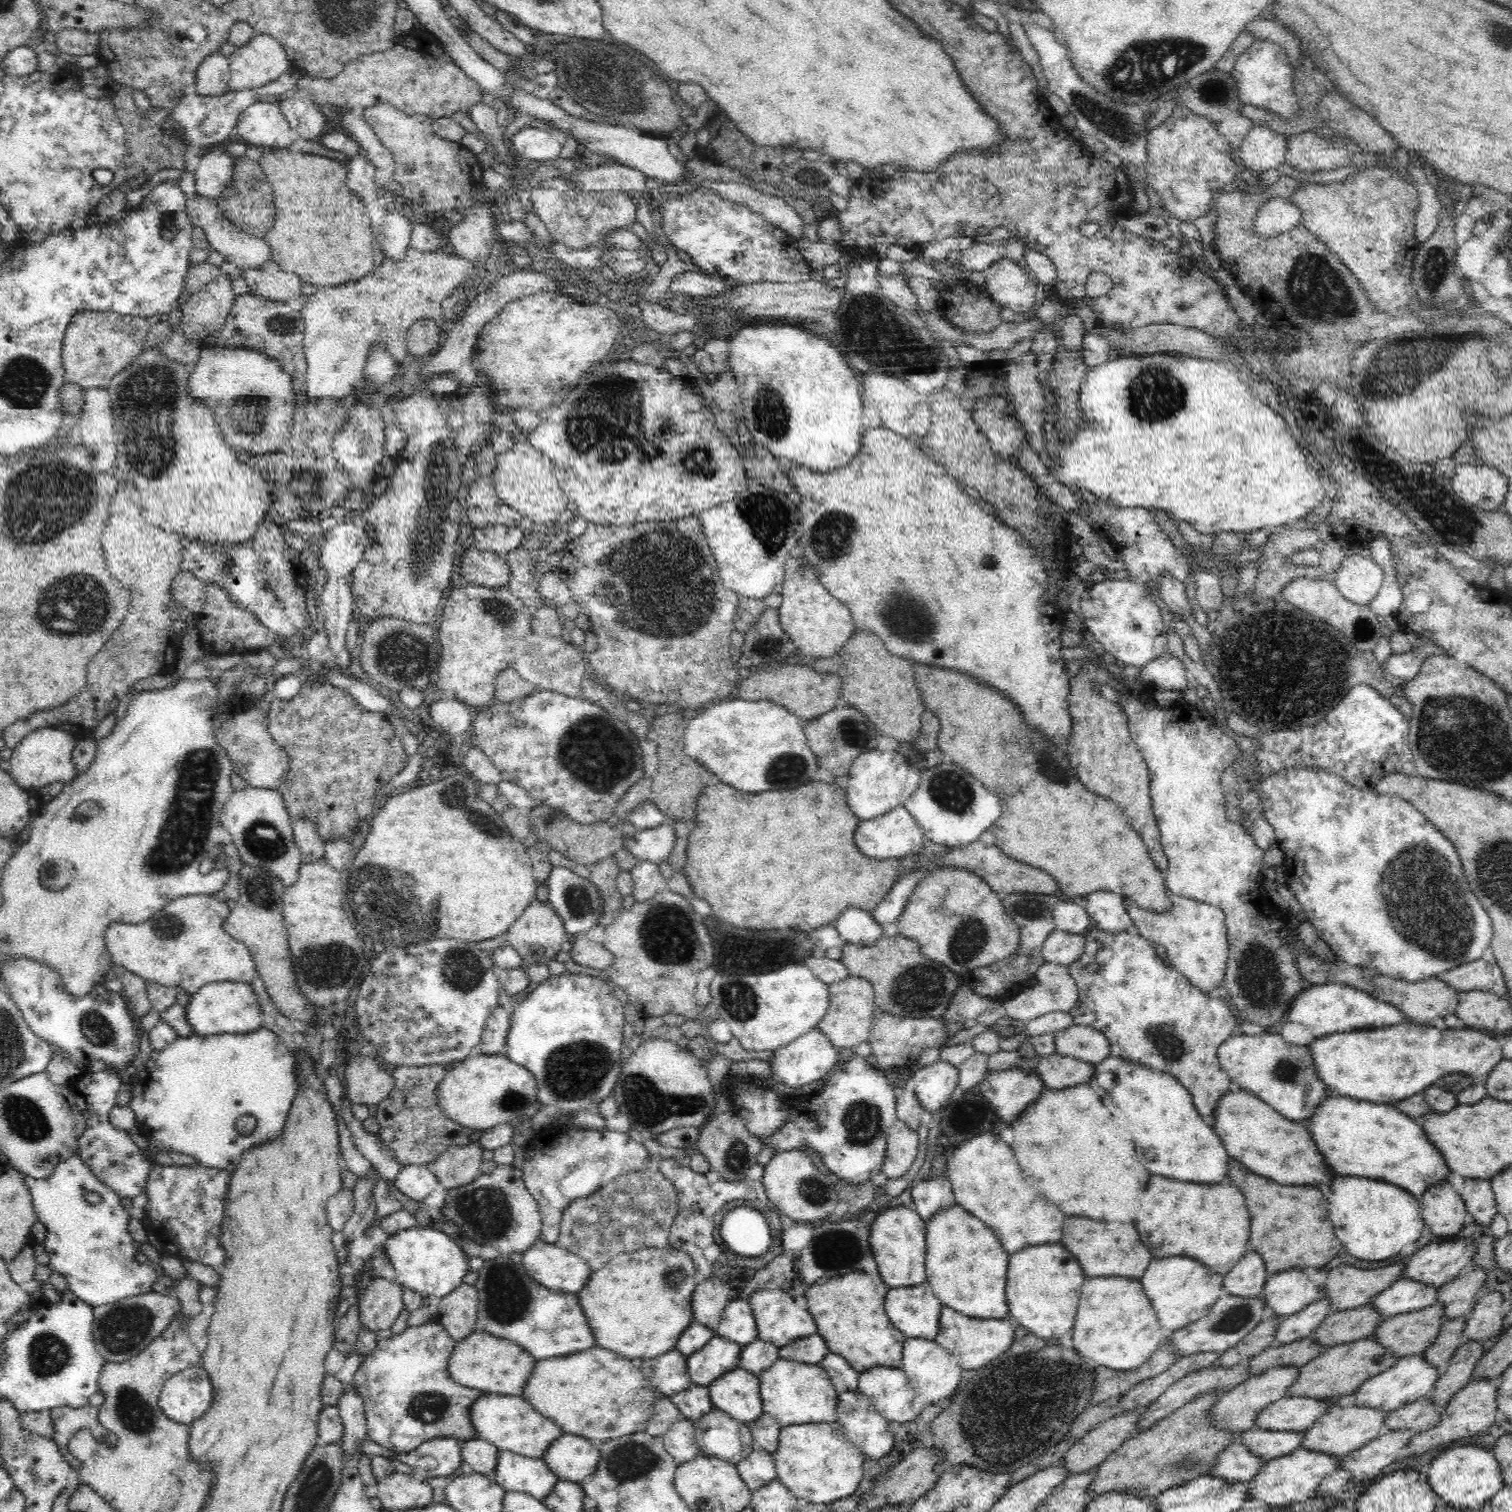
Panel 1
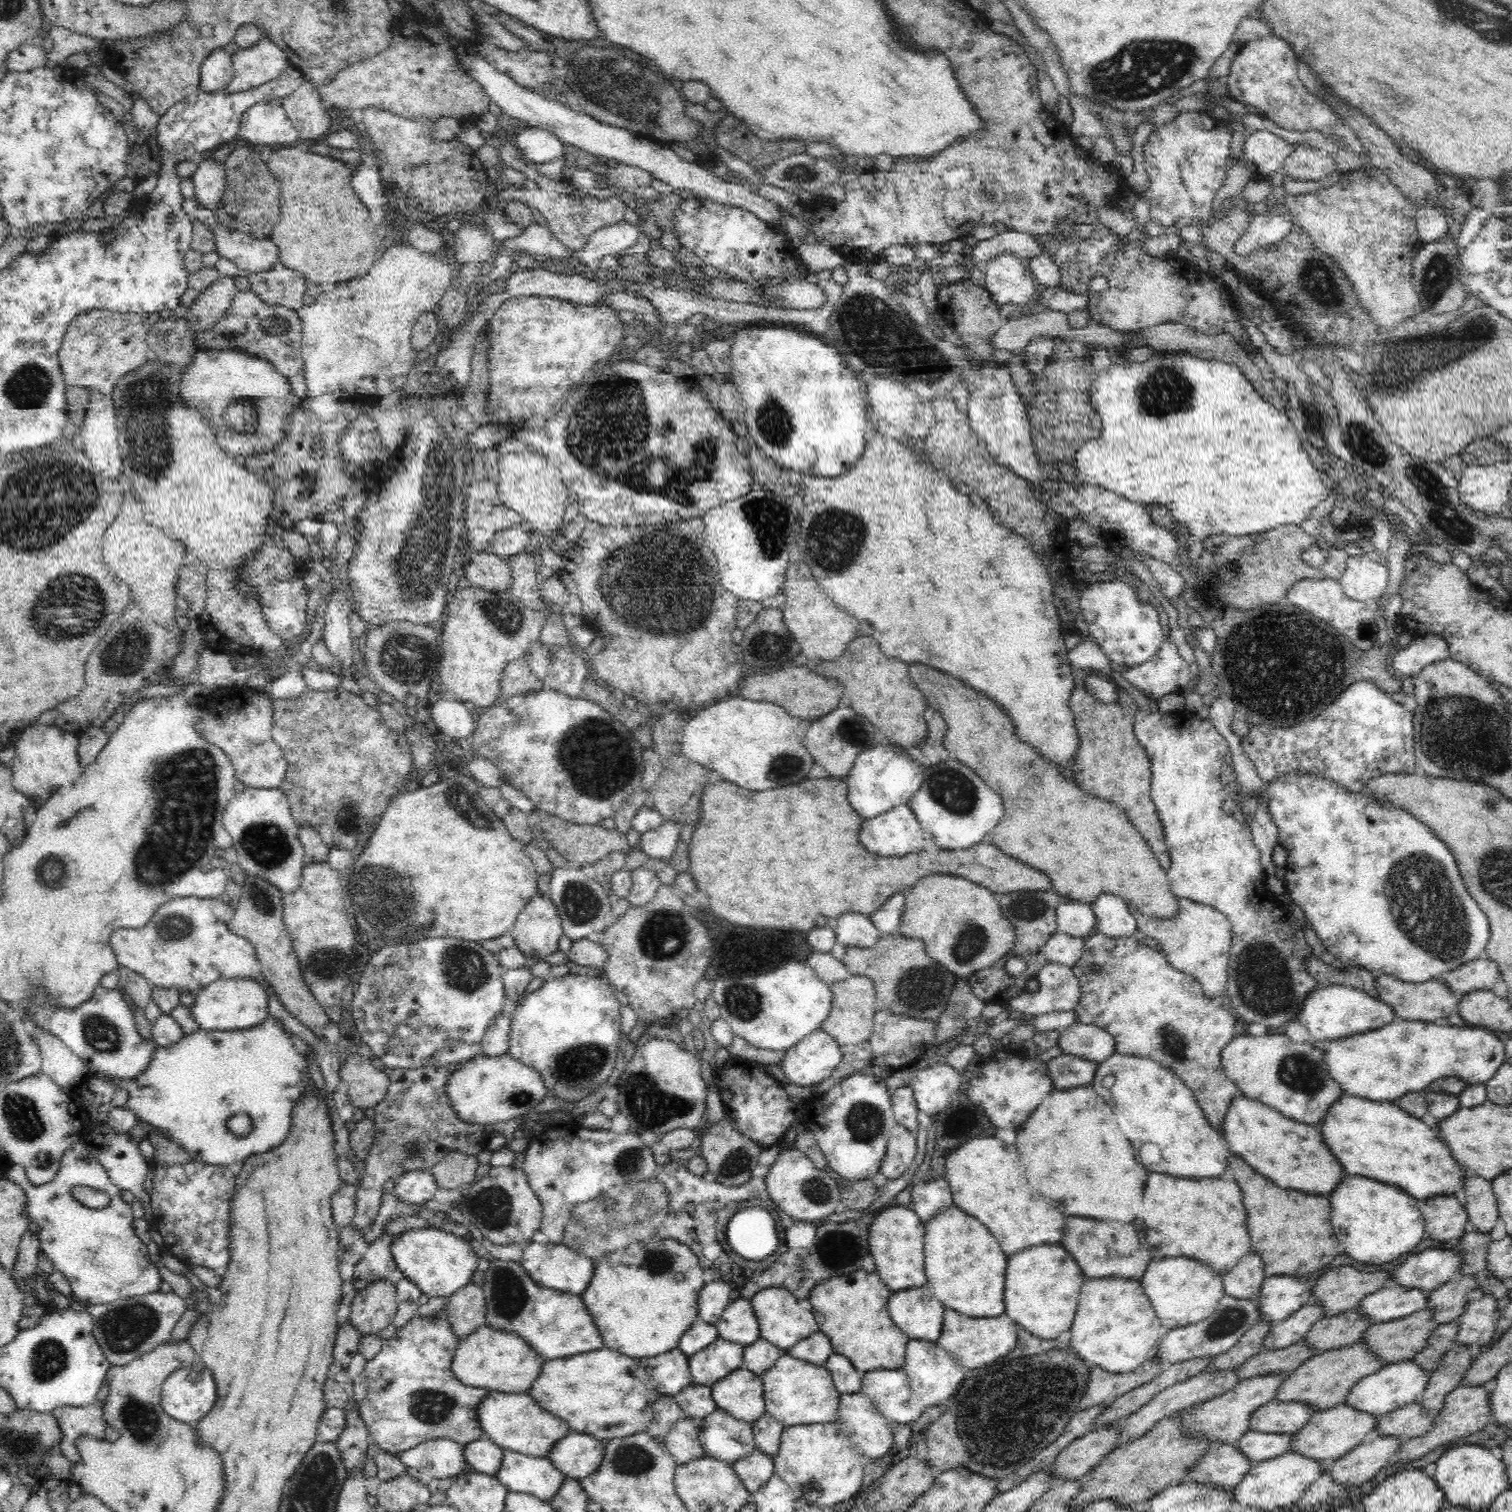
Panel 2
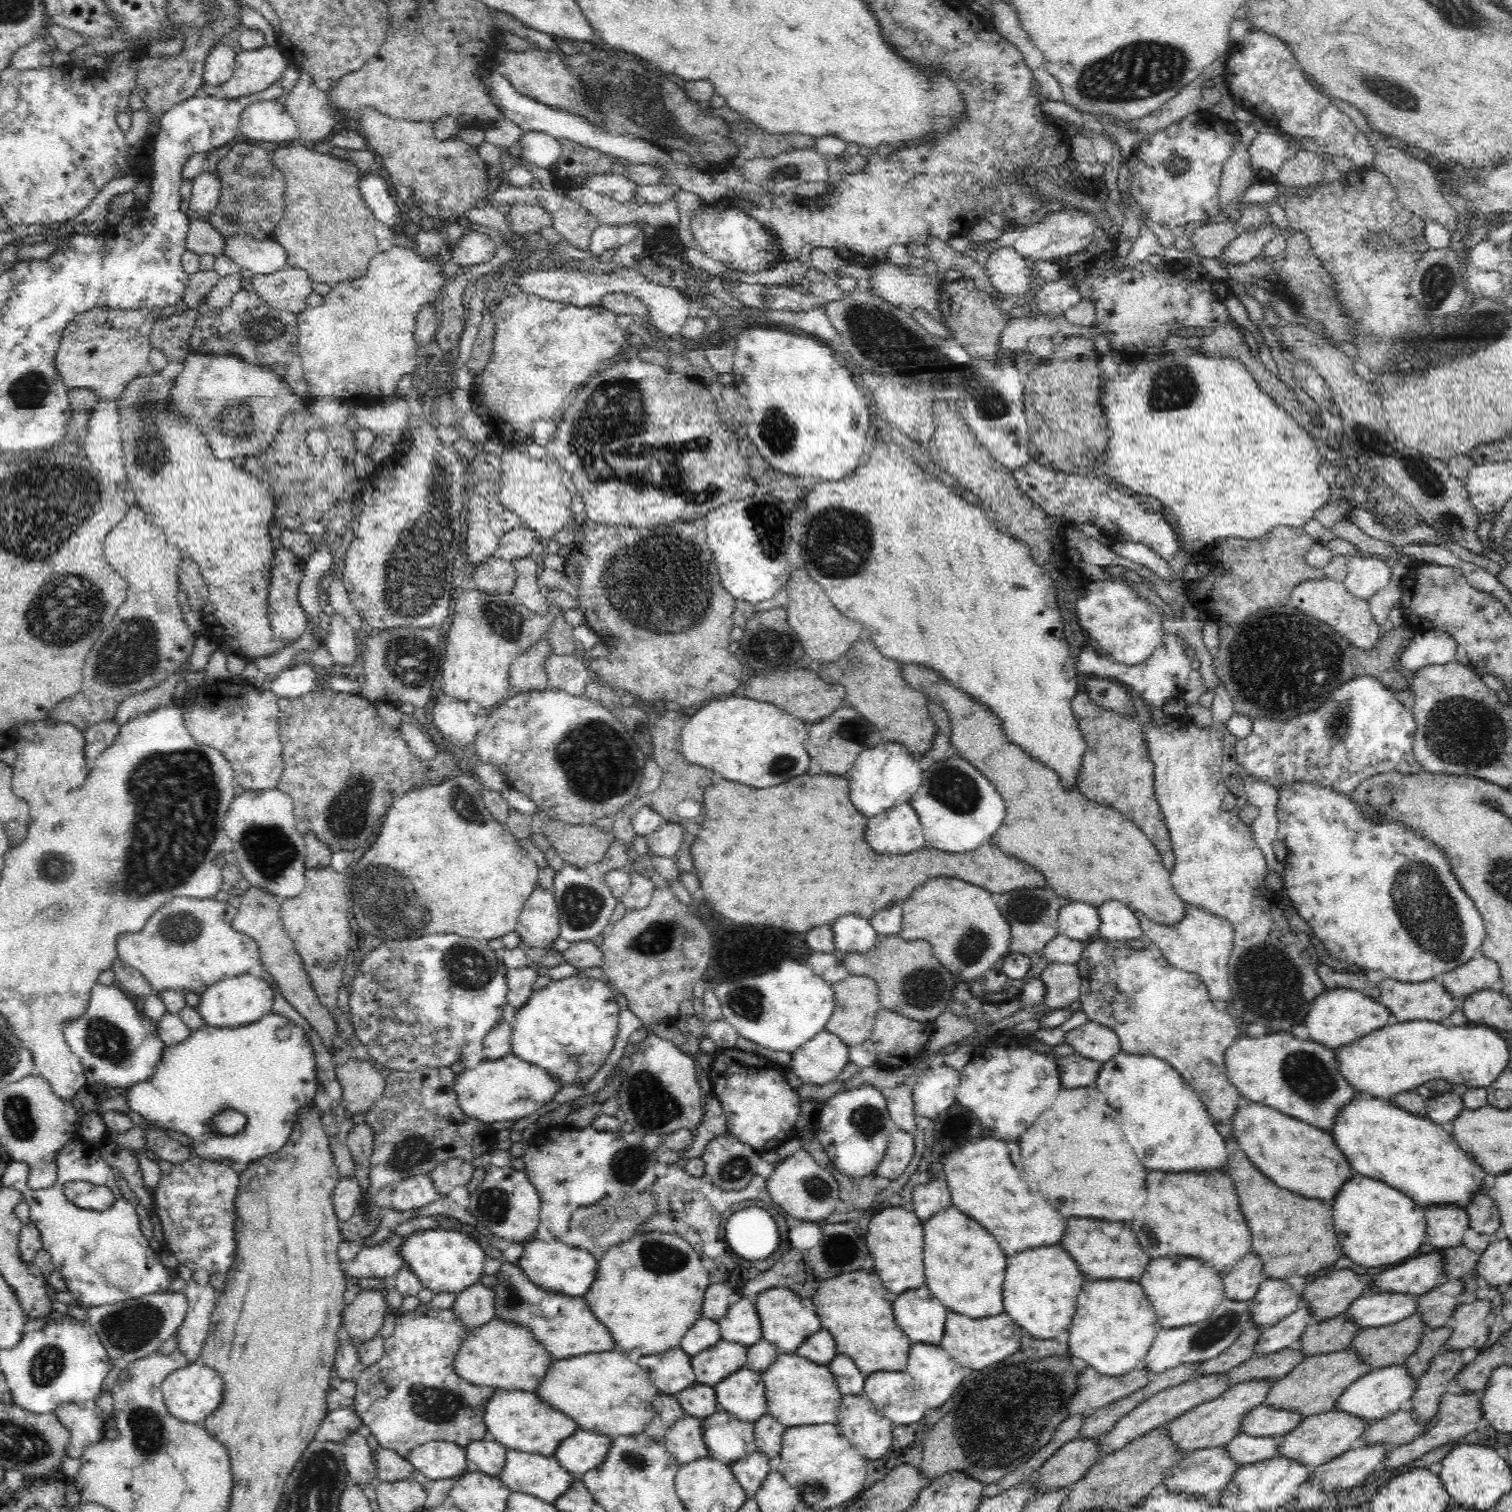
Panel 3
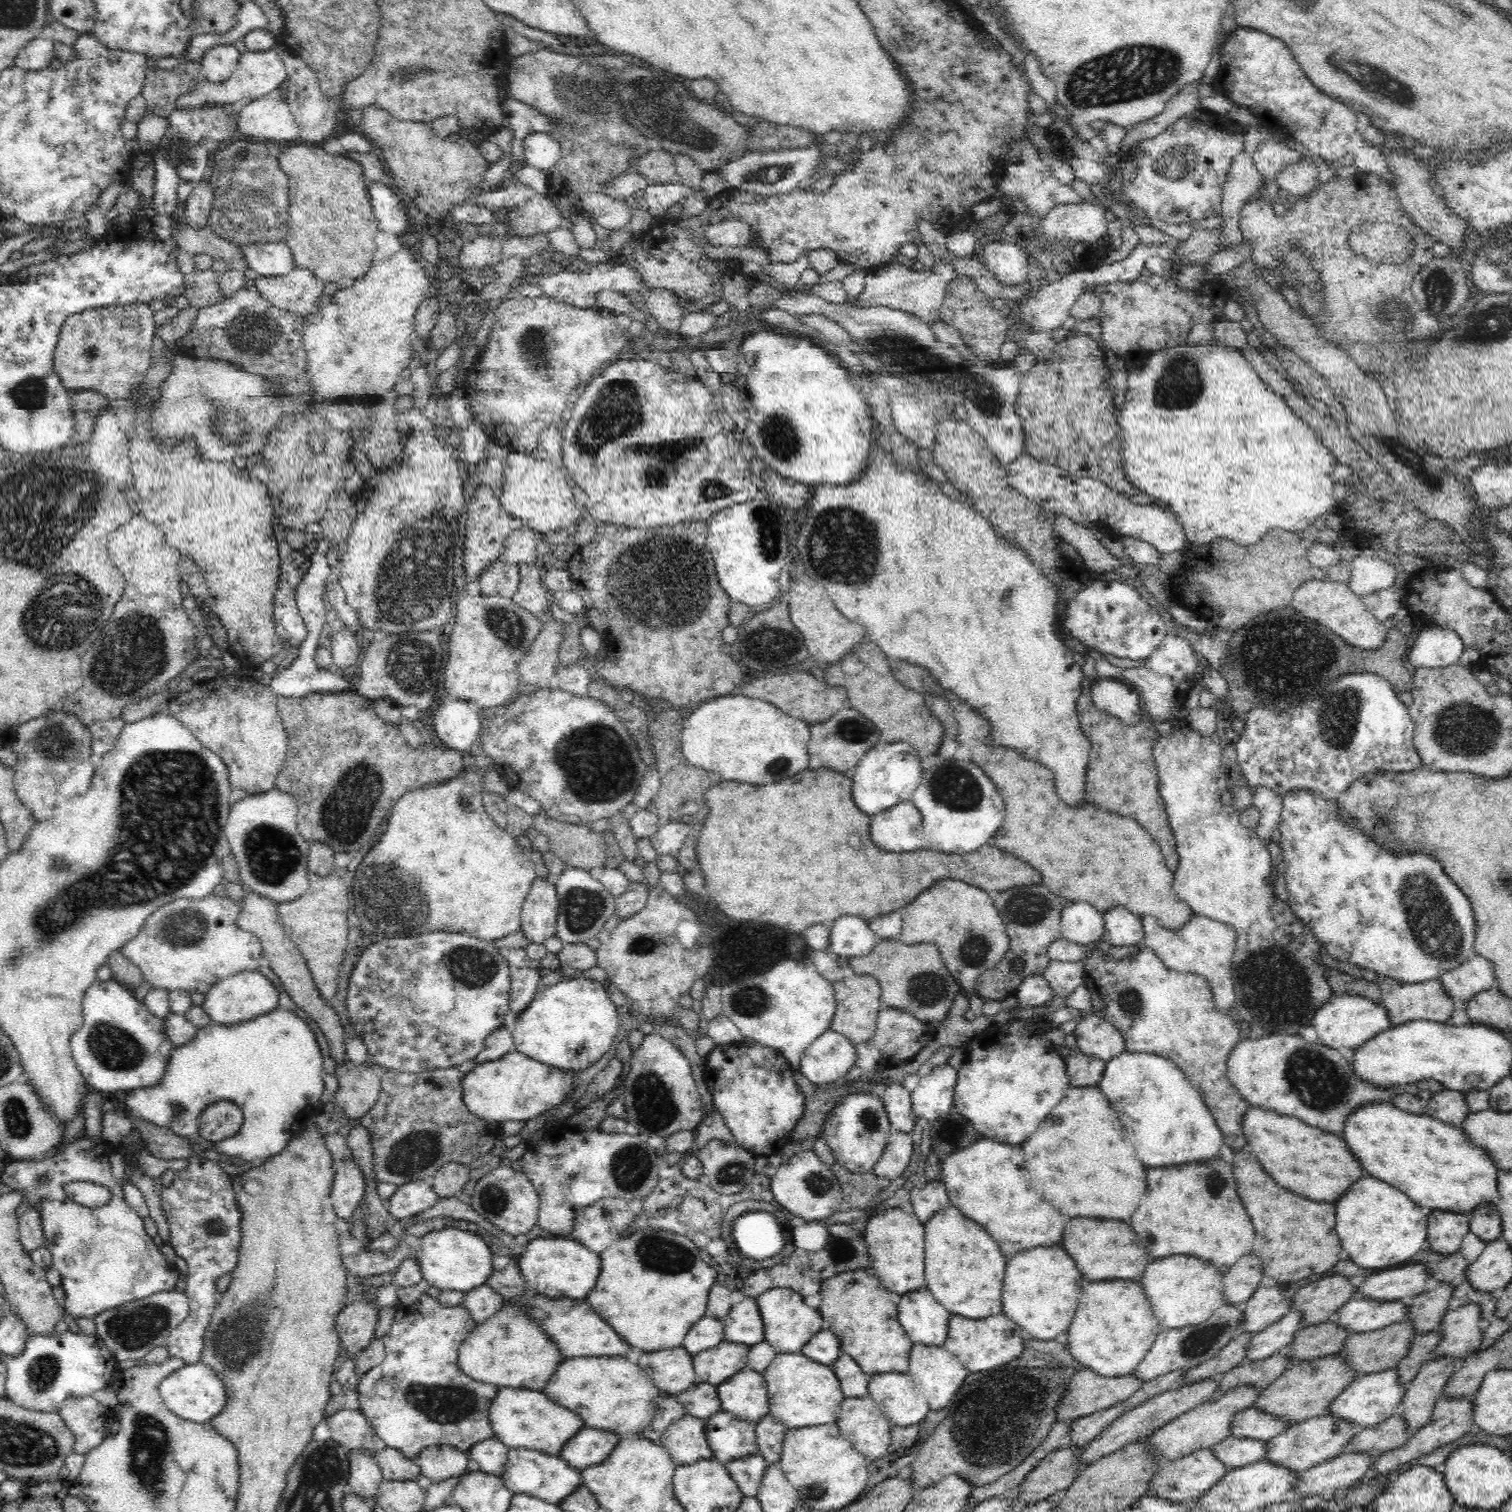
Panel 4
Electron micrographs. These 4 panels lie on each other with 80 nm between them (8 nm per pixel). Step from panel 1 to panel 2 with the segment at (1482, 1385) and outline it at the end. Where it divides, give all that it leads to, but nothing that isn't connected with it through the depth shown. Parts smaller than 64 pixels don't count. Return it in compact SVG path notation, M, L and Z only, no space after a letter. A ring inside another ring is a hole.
M1464 1386L1457 1387L1448 1394L1444 1400L1443 1408L1434 1416L1432 1430L1416 1438L1406 1439L1401 1443L1393 1462L1410 1462L1422 1458L1422 1454L1428 1454L1434 1448L1446 1444L1452 1440L1460 1440L1462 1436L1479 1432L1487 1424L1492 1422L1493 1415L1490 1411L1491 1388L1489 1386Z

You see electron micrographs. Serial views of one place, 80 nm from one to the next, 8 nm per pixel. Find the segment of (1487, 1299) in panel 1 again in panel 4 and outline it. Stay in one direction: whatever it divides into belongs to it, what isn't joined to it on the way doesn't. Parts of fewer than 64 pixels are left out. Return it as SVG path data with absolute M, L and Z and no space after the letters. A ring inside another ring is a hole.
M1466 1303L1446 1312L1438 1328L1442 1340L1434 1348L1432 1357L1452 1357L1457 1360L1478 1352L1484 1336L1481 1321L1478 1303Z

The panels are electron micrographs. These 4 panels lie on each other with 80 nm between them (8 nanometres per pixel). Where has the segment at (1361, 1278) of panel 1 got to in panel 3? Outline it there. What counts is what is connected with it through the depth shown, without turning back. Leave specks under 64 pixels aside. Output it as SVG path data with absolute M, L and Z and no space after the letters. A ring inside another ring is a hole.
M1351 1269L1334 1270L1307 1284L1301 1304L1310 1307L1312 1320L1342 1315L1360 1295L1371 1290L1371 1283L1360 1281Z

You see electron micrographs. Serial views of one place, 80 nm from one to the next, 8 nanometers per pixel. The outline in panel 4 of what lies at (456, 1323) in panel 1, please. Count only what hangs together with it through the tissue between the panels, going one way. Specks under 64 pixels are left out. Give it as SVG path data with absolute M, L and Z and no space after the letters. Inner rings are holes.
M484 1283L465 1291L461 1304L476 1323L483 1323L503 1308L503 1302L503 1296Z

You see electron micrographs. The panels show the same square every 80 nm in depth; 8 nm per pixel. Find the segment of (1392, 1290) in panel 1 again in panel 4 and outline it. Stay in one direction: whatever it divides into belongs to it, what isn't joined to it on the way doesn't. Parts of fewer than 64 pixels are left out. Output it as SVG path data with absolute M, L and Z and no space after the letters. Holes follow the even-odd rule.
M1355 1293L1333 1317L1350 1333L1370 1332L1402 1321L1407 1304L1400 1300L1376 1300Z

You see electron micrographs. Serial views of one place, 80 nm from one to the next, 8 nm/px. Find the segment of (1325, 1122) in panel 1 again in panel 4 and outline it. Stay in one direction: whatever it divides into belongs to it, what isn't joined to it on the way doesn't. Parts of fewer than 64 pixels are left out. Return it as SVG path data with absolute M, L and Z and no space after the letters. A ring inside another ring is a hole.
M1372 1101L1364 1106L1360 1105L1356 1112L1352 1112L1348 1116L1348 1120L1344 1124L1342 1138L1368 1174L1396 1186L1398 1190L1408 1194L1416 1204L1432 1208L1427 1211L1442 1210L1470 1214L1473 1208L1480 1206L1483 1202L1497 1206L1499 1202L1499 1194L1496 1190L1498 1170L1492 1163L1490 1154L1470 1142L1460 1130L1450 1128L1450 1124L1446 1126L1447 1123L1428 1115L1408 1114L1408 1112L1404 1112L1404 1109L1400 1109L1390 1102Z

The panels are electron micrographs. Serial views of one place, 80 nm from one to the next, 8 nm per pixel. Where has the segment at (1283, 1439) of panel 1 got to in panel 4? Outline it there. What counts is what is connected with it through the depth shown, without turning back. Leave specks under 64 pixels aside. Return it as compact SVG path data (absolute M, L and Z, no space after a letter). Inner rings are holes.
M1228 1436L1220 1444L1212 1446L1216 1459L1228 1468L1237 1469L1266 1459L1266 1441L1248 1437Z

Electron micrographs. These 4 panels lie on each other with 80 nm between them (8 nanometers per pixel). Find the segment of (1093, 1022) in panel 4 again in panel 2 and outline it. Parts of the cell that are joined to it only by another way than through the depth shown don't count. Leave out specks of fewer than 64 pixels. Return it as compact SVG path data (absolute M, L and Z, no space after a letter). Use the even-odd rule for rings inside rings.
M1074 1023L1058 1038L1063 1054L1072 1054L1092 1062L1104 1062L1117 1052L1114 1037L1104 1028L1092 1024Z

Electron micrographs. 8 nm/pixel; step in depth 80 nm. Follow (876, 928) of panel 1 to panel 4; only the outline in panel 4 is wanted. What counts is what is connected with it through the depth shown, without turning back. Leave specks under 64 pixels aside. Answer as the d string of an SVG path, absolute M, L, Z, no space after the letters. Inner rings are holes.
M842 916L831 927L829 950L839 957L864 956L877 946L868 921L858 916Z

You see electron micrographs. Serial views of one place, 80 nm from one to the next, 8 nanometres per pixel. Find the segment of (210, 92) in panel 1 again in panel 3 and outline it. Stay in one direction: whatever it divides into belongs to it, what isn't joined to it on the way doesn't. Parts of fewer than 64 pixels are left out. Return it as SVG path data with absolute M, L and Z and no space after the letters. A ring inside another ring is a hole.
M226 44L214 46L208 54L203 69L203 82L208 86L228 83L235 69L238 49Z

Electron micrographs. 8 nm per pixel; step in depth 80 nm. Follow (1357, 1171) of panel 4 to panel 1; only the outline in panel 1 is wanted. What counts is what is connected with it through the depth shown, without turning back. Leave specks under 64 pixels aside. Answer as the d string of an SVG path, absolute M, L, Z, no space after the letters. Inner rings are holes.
M1234 1086L1218 1099L1212 1127L1229 1157L1232 1156L1257 1175L1280 1184L1320 1184L1324 1176L1334 1178L1302 1122L1288 1120L1244 1089Z

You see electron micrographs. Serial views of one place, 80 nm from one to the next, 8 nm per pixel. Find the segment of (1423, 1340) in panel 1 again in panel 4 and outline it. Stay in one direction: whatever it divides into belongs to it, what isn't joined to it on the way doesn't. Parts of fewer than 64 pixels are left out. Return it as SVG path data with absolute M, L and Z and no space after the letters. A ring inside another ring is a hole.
M1404 1318L1402 1321L1375 1331L1349 1333L1340 1354L1345 1358L1345 1362L1351 1367L1351 1370L1355 1372L1355 1376L1397 1369L1403 1358L1408 1355L1410 1344L1416 1335L1414 1323L1410 1319Z

